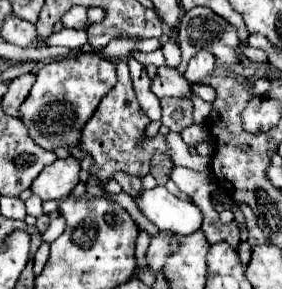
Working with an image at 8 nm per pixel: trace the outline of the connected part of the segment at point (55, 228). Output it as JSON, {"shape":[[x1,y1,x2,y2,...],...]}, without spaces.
{"shape":[[59,215,55,221,51,221,49,229,43,233,43,241,47,241,47,243,55,241,55,239,63,233,63,229,65,229,65,217,63,217,63,215]]}

